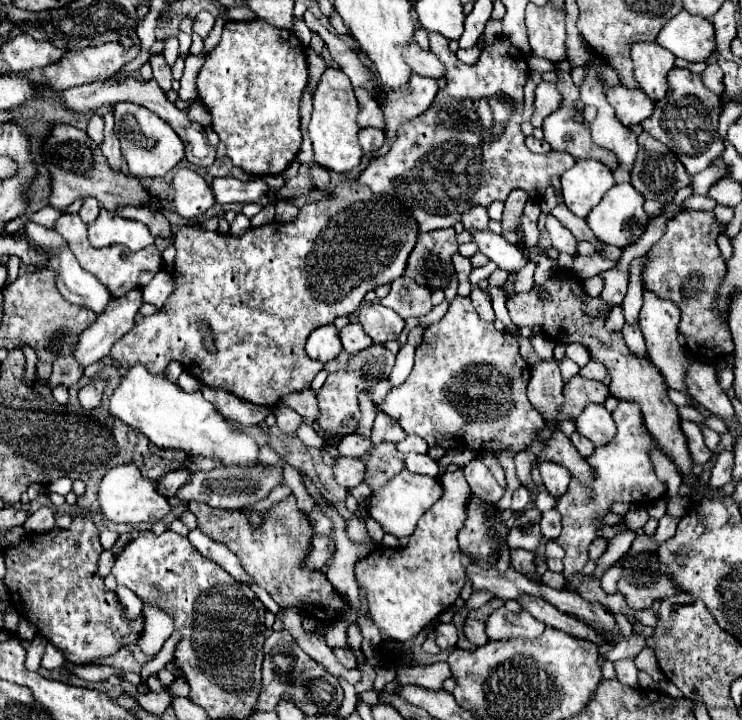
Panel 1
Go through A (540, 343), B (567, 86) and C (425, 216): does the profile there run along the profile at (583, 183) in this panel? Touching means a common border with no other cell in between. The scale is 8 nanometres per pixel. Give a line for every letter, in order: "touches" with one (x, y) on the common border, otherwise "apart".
A: apart
B: touches (596, 159)
C: touches (568, 169)

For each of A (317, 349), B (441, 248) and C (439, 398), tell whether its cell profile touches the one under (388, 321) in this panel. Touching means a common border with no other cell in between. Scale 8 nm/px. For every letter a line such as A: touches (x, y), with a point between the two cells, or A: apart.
A: apart
B: apart
C: apart

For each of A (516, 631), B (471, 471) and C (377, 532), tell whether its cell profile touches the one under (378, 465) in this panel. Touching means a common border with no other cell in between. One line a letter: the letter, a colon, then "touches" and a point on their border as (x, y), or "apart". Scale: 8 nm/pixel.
A: apart
B: apart
C: apart

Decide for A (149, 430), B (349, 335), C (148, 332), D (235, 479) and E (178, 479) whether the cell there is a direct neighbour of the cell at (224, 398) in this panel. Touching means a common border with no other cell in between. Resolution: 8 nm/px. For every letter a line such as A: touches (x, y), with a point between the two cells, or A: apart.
A: touches (216, 408)
B: apart
C: touches (237, 395)
D: apart
E: apart

